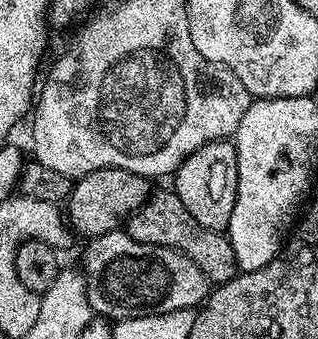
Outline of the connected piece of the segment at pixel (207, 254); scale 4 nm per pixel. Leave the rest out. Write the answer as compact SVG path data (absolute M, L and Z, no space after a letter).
M172 191L150 192L147 200L129 217L127 232L131 239L144 245L161 245L164 249L176 249L185 254L191 259L191 263L199 267L199 271L203 271L210 283L229 281L239 272L235 251L231 251L228 236L224 232L199 224L195 215L191 215L187 207L183 207L183 203Z

